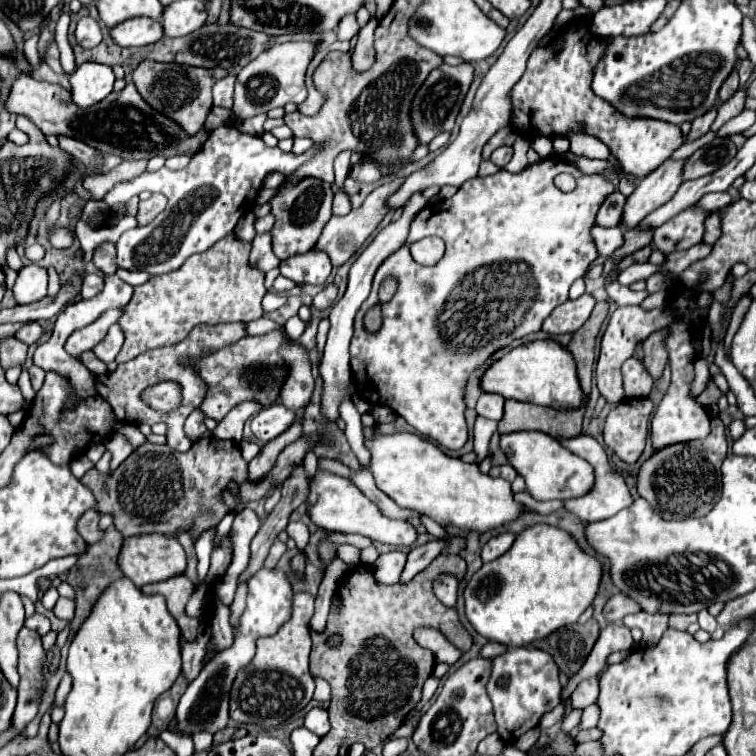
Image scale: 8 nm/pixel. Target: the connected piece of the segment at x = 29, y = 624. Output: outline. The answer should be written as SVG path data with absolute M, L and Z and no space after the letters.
M34 614L34 616L26 618L26 628L36 630L40 636L44 636L44 634L50 632L50 622L48 622L48 618L42 616L42 614Z

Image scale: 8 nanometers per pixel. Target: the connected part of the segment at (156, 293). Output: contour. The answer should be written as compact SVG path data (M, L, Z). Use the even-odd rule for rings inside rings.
M230 232L230 236L214 244L214 248L190 256L178 272L154 276L146 284L136 286L130 304L118 318L126 340L116 362L128 362L152 348L178 344L198 324L258 320L262 316L262 296L266 288L264 272L248 262L250 248L252 242L244 242Z

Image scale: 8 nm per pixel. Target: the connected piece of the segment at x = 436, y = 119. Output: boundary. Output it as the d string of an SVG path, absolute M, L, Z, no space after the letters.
M442 64L434 72L430 72L430 76L418 90L418 96L414 98L414 104L412 104L412 120L414 120L414 128L418 130L420 144L428 144L434 140L436 134L454 128L456 116L460 112L460 106L464 102L464 96L468 92L472 80L474 80L472 64L460 64L460 66Z

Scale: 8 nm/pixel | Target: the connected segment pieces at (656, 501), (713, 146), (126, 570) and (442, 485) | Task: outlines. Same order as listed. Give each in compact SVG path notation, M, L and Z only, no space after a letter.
M720 418L712 420L712 432L704 440L694 440L690 446L670 446L662 452L656 452L650 460L642 464L638 474L638 494L664 518L664 520L682 520L682 518L700 518L708 514L722 494L722 474L720 466L726 458L728 440L726 426Z
M714 138L704 148L696 150L684 168L684 180L696 180L706 174L712 174L714 170L726 166L734 156L738 148L734 148L734 142L728 138Z
M142 534L134 538L124 538L118 554L118 568L126 578L130 578L138 588L142 588L144 584L168 580L170 576L182 574L186 570L186 554L174 536Z
M374 426L362 428L362 432L364 446L372 456L368 470L372 472L376 486L400 508L418 510L442 526L468 528L478 532L498 528L514 520L524 510L524 506L514 500L506 480L480 474L478 466L446 456L438 446L416 434L378 434Z

